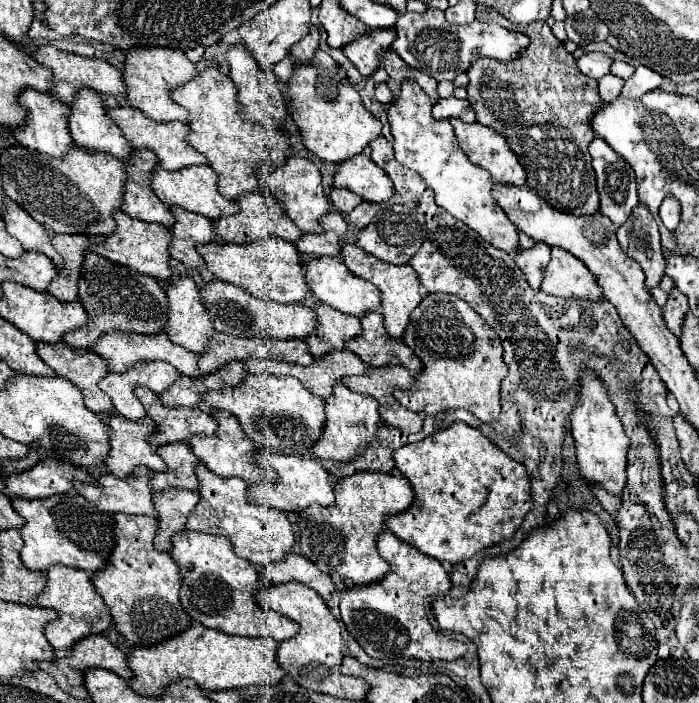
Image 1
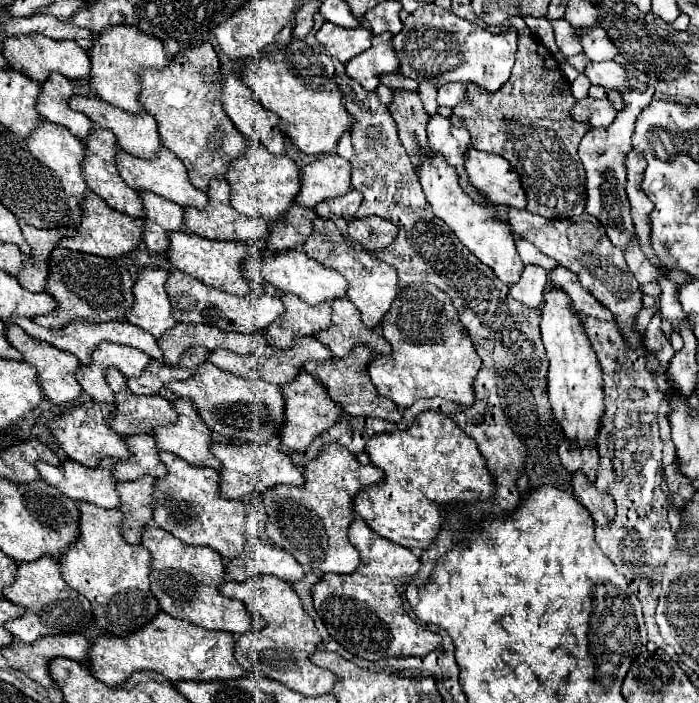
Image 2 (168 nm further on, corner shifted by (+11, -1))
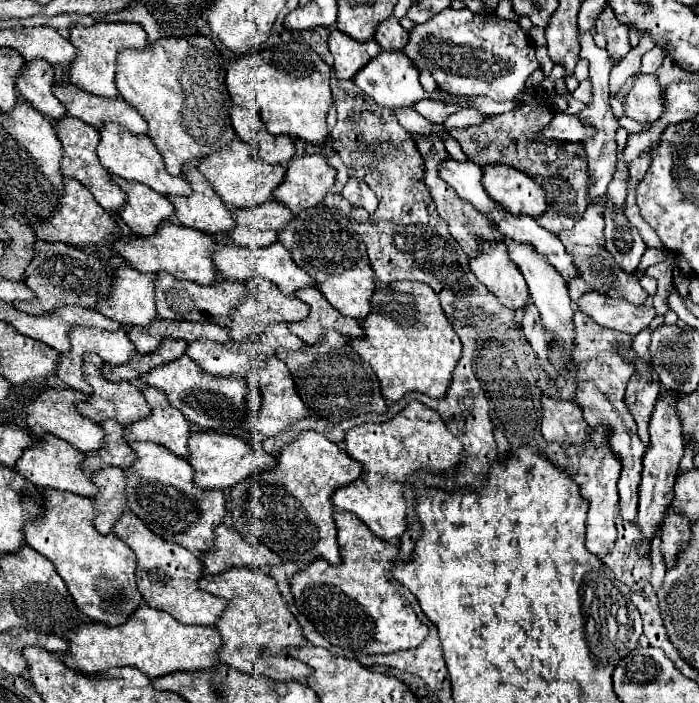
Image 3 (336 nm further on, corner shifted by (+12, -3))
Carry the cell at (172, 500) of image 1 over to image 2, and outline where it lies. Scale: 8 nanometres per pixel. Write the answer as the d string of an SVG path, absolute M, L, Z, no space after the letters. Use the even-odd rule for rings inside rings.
M141 476L135 482L117 482L121 510L125 512L123 536L129 544L141 544L141 532L153 520L153 484L151 476Z

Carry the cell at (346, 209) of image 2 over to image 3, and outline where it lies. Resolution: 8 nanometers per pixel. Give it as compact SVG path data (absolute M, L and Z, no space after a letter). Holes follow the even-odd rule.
M350 178L348 184L342 190L342 196L352 204L352 206L362 206L366 208L370 214L378 208L378 198L374 196L374 192L370 190L370 186L362 180L362 178Z

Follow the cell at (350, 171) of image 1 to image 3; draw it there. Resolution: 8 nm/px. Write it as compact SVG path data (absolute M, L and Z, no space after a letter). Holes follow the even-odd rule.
M308 154L292 158L286 164L284 182L272 192L278 202L290 208L292 214L322 202L326 192L334 186L336 170L328 166L322 154Z

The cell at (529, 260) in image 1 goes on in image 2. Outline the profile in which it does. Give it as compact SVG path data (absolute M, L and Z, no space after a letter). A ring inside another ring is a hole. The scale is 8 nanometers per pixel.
M527 264L521 272L521 280L513 284L511 296L515 300L521 300L527 306L539 306L543 300L543 290L547 284L547 272L537 264Z

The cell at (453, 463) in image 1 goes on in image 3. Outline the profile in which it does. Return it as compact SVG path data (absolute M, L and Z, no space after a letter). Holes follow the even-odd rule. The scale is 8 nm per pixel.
M410 402L388 422L350 428L344 438L344 452L362 464L362 474L358 480L332 494L334 508L340 512L354 512L378 538L398 544L400 536L408 528L404 486L420 468L454 472L454 466L462 458L462 444L454 434L450 434L436 410L420 402Z

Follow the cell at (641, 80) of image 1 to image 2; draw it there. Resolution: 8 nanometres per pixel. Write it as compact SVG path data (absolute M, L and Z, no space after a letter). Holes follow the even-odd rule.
M583 98L575 104L571 114L577 122L591 122L591 126L599 128L599 126L609 126L615 120L617 108L609 98L601 98L601 100Z

